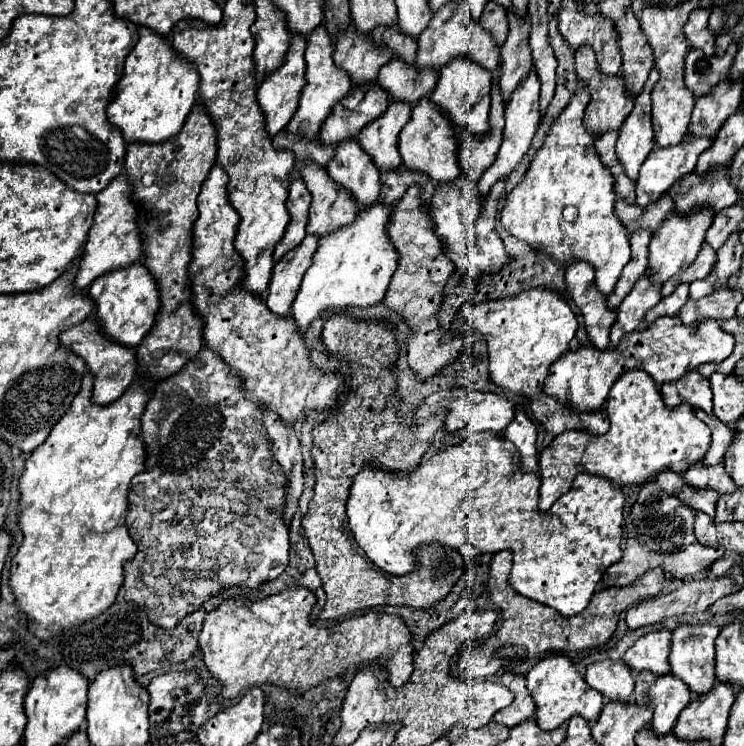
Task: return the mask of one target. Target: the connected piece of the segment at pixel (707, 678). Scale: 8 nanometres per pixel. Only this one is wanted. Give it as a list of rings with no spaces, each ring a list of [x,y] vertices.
[[[714,622],[698,624],[698,626],[682,624],[672,632],[672,648],[670,648],[670,658],[668,658],[672,674],[678,676],[680,680],[684,680],[696,696],[706,694],[716,682],[716,676],[714,676],[714,640],[716,640],[718,632],[720,632],[720,626]]]

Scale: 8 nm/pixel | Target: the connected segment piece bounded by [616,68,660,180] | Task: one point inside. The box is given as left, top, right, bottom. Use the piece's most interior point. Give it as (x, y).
(636, 141)

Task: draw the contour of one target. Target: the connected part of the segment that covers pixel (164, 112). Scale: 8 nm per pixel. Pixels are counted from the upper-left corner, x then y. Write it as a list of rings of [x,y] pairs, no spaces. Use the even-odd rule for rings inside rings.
[[[138,26],[138,44],[126,58],[124,66],[124,76],[116,84],[110,104],[108,104],[108,120],[116,124],[124,140],[130,142],[166,142],[168,138],[176,136],[188,112],[196,104],[196,92],[200,84],[198,70],[194,70],[192,62],[186,58],[180,58],[172,44],[170,38],[162,40],[162,36],[154,36],[150,28]]]

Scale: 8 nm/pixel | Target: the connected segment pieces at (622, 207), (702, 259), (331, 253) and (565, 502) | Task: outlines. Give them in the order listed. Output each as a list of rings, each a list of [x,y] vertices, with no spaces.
[[[668,192],[654,204],[654,208],[638,208],[638,204],[626,204],[626,200],[616,200],[616,212],[618,218],[624,222],[628,232],[636,230],[650,230],[656,232],[656,228],[662,224],[662,220],[668,216],[668,212],[674,208],[674,200],[670,200]]]
[[[704,242],[704,246],[700,248],[696,260],[694,260],[682,274],[672,276],[672,280],[668,280],[668,282],[662,286],[662,296],[672,294],[672,292],[676,290],[676,286],[682,284],[682,282],[688,282],[688,284],[690,284],[690,282],[694,282],[694,280],[706,278],[706,276],[710,274],[710,270],[712,270],[714,262],[716,262],[716,252],[710,252],[710,248],[706,248],[706,242]]]
[[[374,202],[358,212],[358,220],[318,242],[314,262],[308,268],[300,292],[292,304],[292,316],[300,330],[306,330],[310,322],[328,308],[360,308],[376,304],[384,298],[392,274],[398,268],[398,252],[386,234],[392,206]]]
[[[478,432],[474,436],[462,436],[462,440],[450,448],[436,450],[406,476],[366,464],[350,488],[348,524],[366,556],[380,570],[394,576],[408,574],[416,562],[414,550],[430,542],[440,542],[458,550],[468,540],[480,552],[500,552],[512,548],[514,566],[510,586],[518,594],[546,604],[564,616],[576,616],[588,606],[606,568],[616,564],[622,556],[620,540],[624,534],[624,494],[620,488],[610,484],[610,480],[586,476],[586,472],[582,472],[582,476],[574,478],[570,492],[554,502],[550,512],[538,512],[538,488],[540,476],[518,468],[518,450],[508,440],[502,440],[502,434]]]

